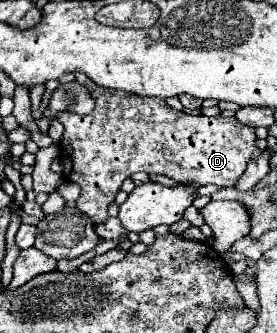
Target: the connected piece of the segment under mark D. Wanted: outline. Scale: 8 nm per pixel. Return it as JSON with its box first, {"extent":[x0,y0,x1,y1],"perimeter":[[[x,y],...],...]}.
{"extent":[57,74,261,224],"perimeter":[[[75,74],[75,80],[93,96],[95,110],[85,116],[71,112],[57,114],[57,120],[65,128],[61,138],[61,162],[65,164],[63,178],[81,188],[75,202],[77,210],[87,214],[93,224],[103,224],[109,218],[109,204],[121,190],[123,180],[135,172],[161,174],[177,182],[193,182],[199,186],[235,186],[247,164],[261,156],[255,144],[255,128],[241,124],[235,116],[191,116],[173,110],[159,98],[139,98],[135,94],[103,90],[103,86],[95,86],[85,74]]]}

